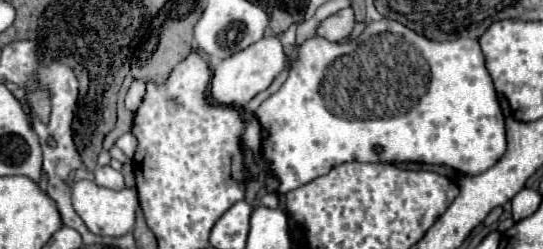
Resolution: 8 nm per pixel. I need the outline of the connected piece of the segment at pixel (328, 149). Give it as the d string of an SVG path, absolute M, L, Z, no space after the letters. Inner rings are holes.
M389 18L373 22L373 36L365 30L357 38L357 44L329 42L319 36L303 42L299 46L299 58L291 62L287 82L255 110L255 116L263 128L263 156L269 160L271 170L281 182L281 194L287 194L351 160L445 164L475 176L491 168L507 148L503 146L503 112L491 76L485 70L479 42L475 38L433 42ZM337 58L339 64L343 64L343 86L339 82L339 88L333 84L333 76L329 76L329 72L333 74L331 68L337 66Z

